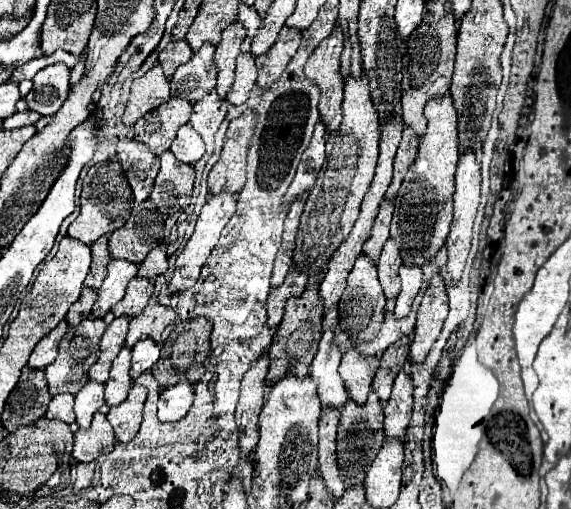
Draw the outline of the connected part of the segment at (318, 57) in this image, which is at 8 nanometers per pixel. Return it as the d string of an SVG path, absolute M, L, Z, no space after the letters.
M336 25L330 37L314 49L304 65L304 75L314 85L320 87L320 121L326 125L326 131L336 131L342 119L342 89L344 81L340 75L340 53L342 53L342 31Z

